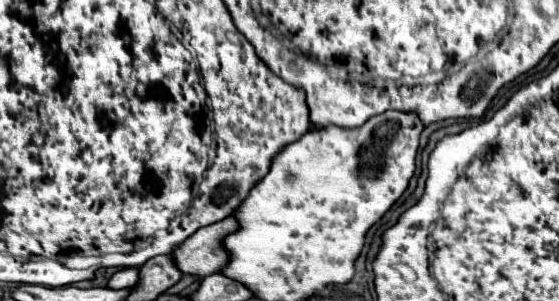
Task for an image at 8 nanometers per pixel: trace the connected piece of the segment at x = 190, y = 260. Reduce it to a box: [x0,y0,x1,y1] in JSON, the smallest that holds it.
[173,217,237,277]

